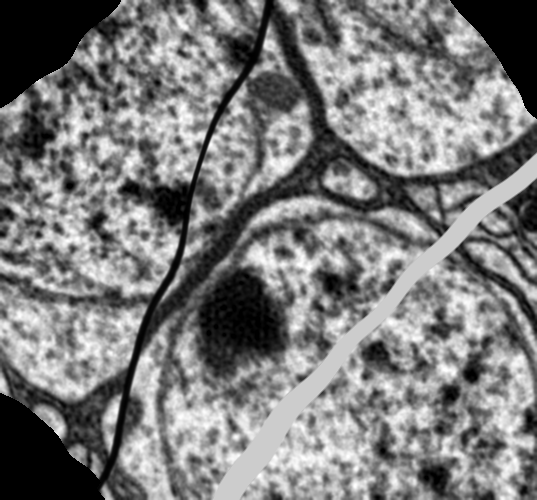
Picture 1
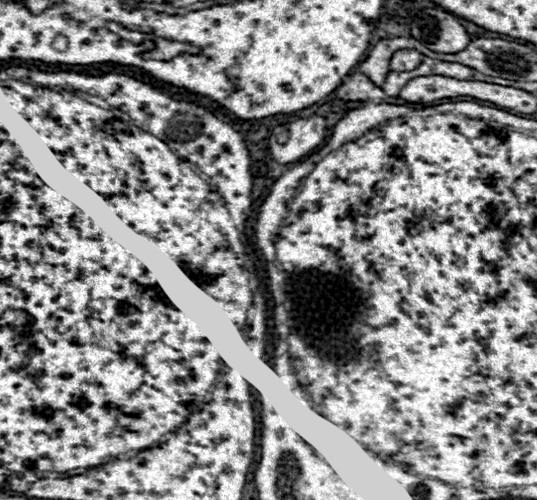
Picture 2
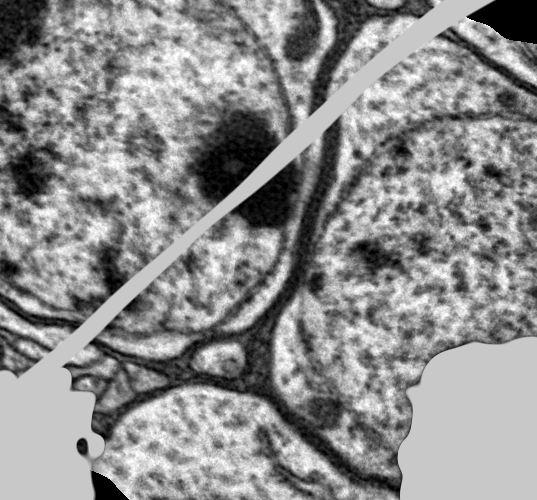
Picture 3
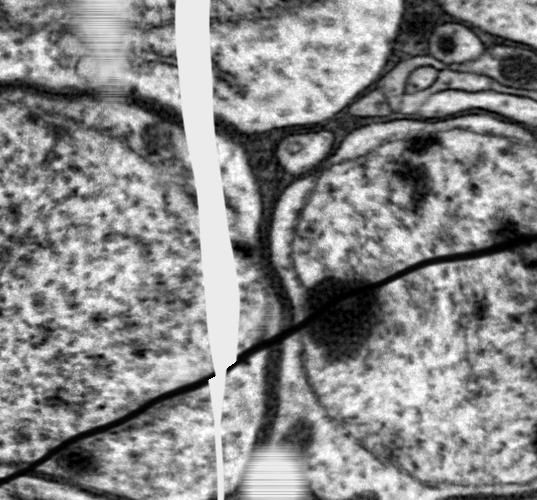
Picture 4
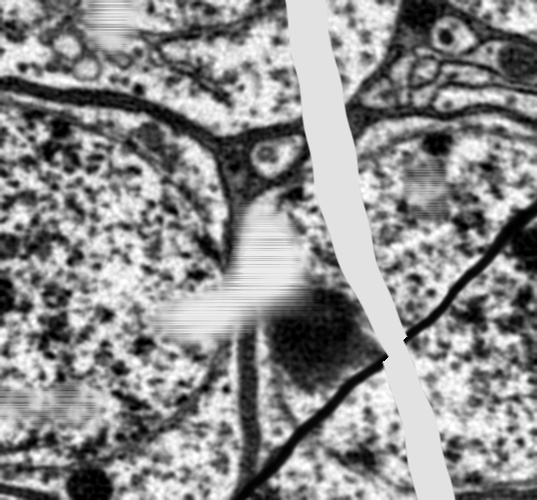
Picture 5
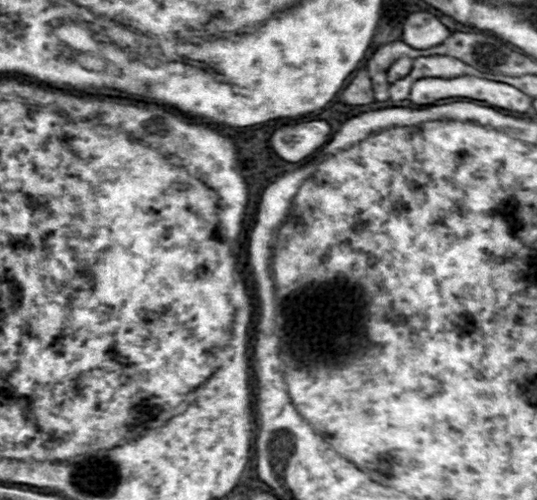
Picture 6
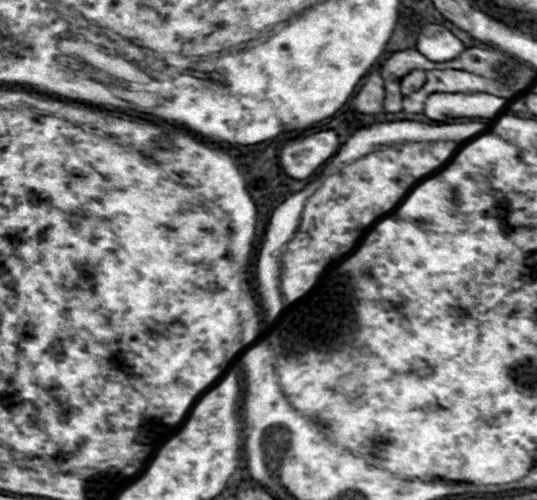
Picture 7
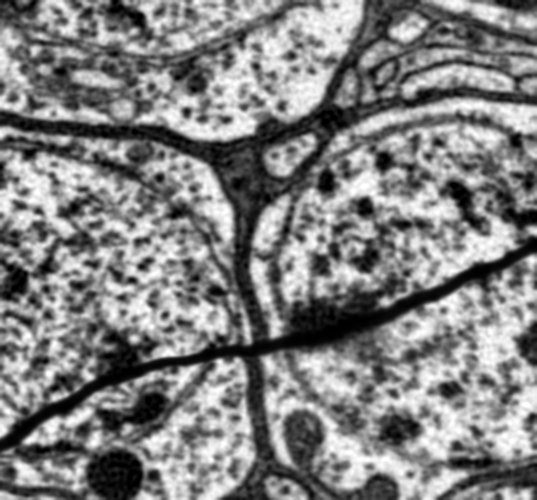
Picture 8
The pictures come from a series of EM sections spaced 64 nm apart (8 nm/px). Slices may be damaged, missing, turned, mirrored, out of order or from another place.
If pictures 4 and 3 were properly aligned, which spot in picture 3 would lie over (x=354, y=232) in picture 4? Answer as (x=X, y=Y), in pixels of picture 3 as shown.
(x=203, y=252)

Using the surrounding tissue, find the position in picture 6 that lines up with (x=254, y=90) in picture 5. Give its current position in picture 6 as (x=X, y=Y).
(x=272, y=83)

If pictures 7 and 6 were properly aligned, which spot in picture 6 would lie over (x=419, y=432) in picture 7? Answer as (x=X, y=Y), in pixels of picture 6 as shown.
(x=428, y=454)

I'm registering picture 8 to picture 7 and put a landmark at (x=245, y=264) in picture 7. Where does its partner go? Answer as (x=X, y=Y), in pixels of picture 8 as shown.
(x=235, y=264)

